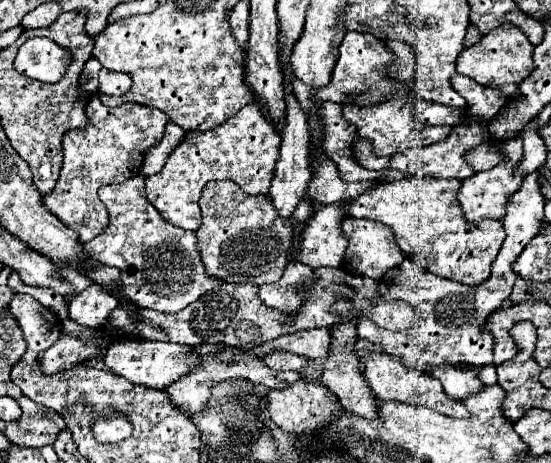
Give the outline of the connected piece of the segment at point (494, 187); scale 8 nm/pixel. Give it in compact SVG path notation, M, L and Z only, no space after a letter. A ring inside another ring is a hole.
M521 137L503 141L499 147L501 147L503 153L507 155L507 161L499 163L499 165L497 165L495 169L491 169L491 171L483 171L483 173L471 175L471 177L465 179L463 185L461 185L459 203L461 203L461 207L463 207L465 217L467 217L469 221L473 221L473 223L477 223L477 221L481 221L481 219L487 219L487 217L491 217L491 219L503 217L503 215L505 215L505 201L509 199L509 195L511 195L513 191L519 189L519 185L521 185L521 181L523 181L523 175L519 175L519 173L513 171L515 163L517 163L517 161L521 159L521 155L523 155L523 141L521 141Z

